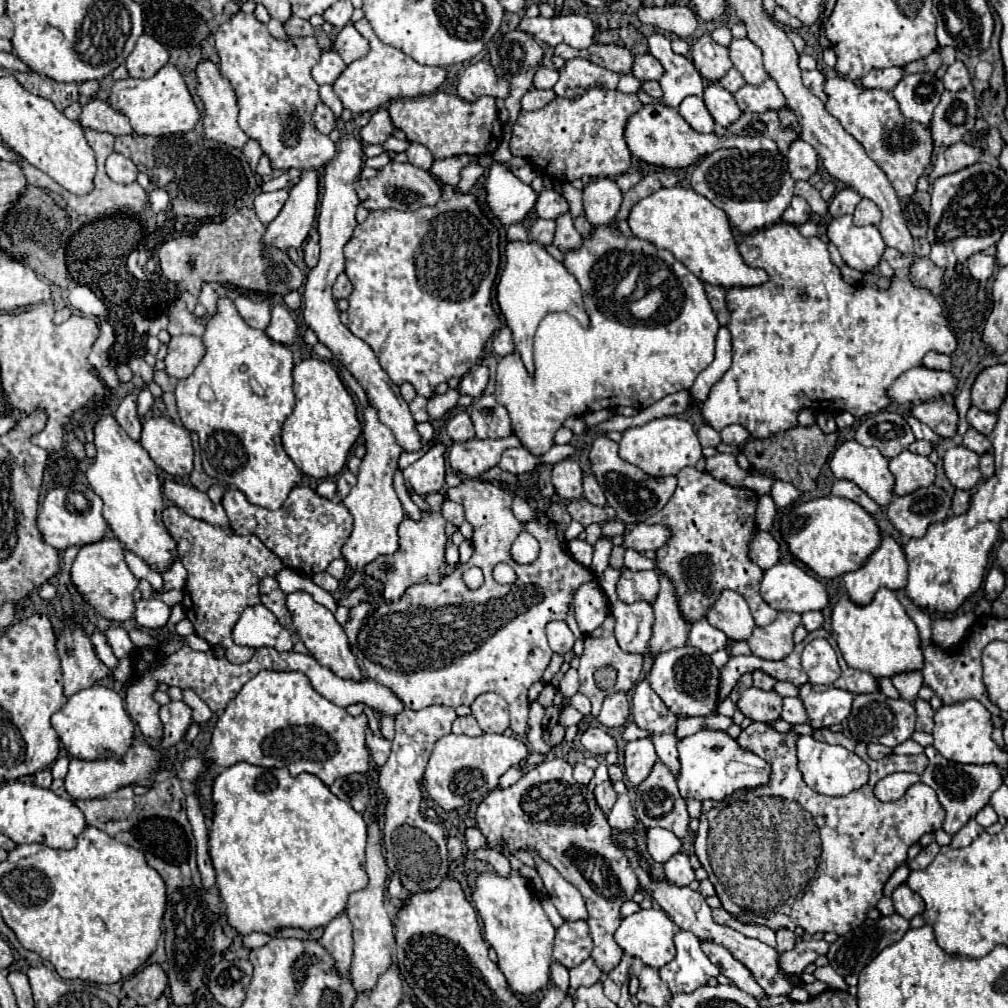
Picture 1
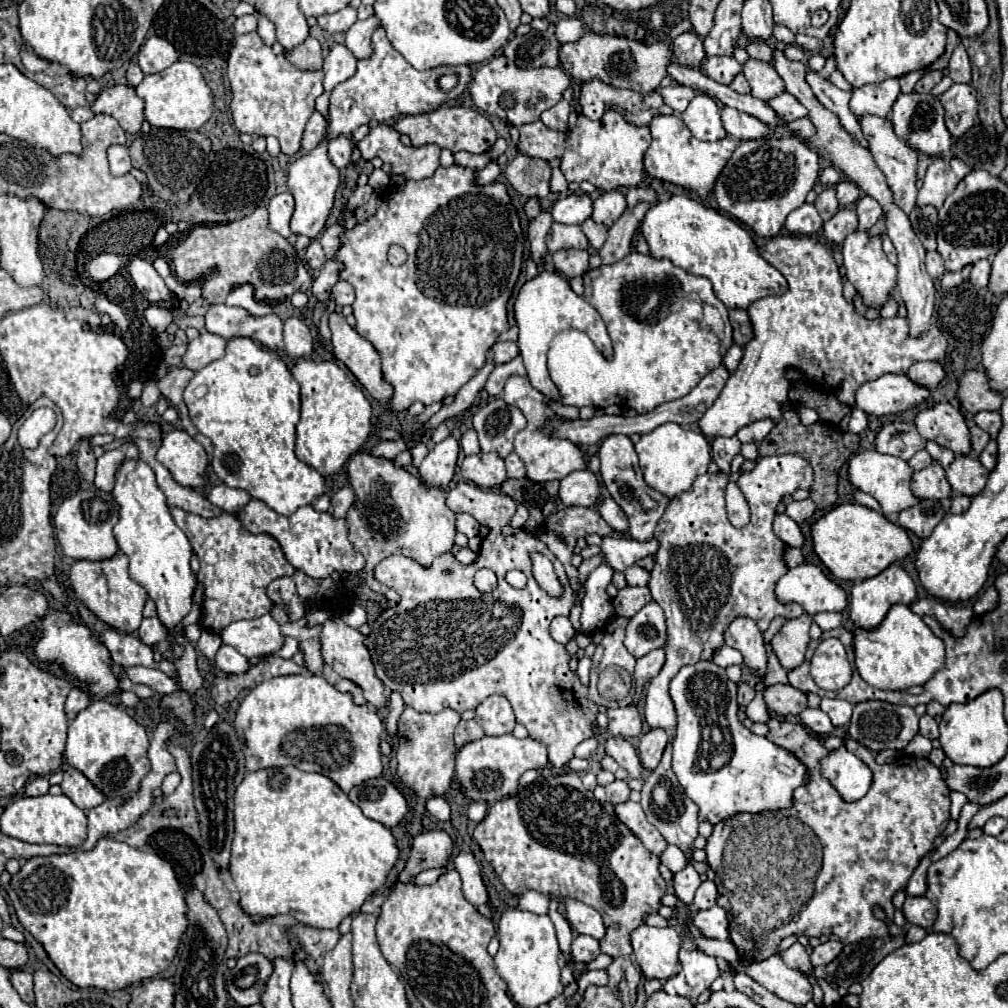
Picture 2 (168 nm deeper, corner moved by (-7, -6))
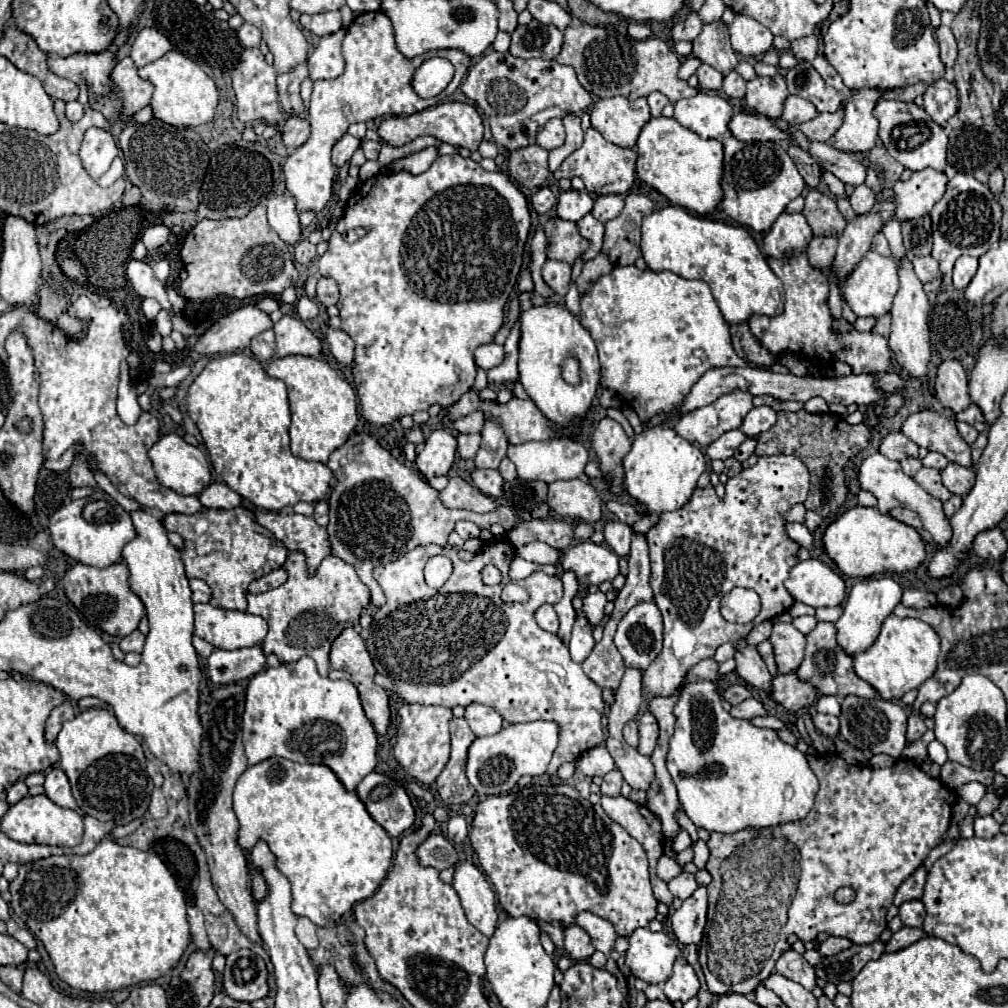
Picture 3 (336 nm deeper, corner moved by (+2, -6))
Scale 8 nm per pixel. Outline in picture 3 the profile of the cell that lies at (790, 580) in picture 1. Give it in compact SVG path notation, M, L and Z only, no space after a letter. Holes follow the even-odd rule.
M820 559L800 561L786 579L786 589L796 601L812 607L834 607L846 597L844 579Z

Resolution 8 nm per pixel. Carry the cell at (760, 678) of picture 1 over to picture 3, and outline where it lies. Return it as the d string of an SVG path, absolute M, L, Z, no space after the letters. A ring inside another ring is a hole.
M764 641L764 643L760 643L756 649L758 649L760 657L764 659L764 663L766 663L768 671L770 671L772 675L776 675L776 663L774 663L774 651L772 651L772 643L770 643L770 641Z

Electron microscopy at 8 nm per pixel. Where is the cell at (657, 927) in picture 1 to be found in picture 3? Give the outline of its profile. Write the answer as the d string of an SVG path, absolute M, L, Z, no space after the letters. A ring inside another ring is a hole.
M650 929L634 931L628 941L630 947L626 951L626 965L634 977L646 983L664 983L680 955L678 943L666 933L652 933Z

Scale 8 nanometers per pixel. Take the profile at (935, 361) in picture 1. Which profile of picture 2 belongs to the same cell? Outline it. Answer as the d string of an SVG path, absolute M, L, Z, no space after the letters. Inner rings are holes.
M937 361L915 363L915 367L911 367L911 371L909 371L907 375L909 375L915 383L919 383L919 385L935 389L935 387L945 379L945 369L943 369L941 363L937 363Z

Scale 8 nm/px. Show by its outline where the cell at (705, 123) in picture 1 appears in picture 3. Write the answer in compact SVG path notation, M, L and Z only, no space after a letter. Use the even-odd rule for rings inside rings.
M698 91L698 95L674 103L674 119L702 139L718 139L726 135L730 131L728 123L732 115L732 105L718 93Z

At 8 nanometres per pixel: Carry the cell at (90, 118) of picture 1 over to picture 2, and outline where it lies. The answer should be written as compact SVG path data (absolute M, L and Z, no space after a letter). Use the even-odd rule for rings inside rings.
M113 87L99 93L91 103L95 115L111 115L125 133L137 135L143 123L143 101L135 95L135 87Z

